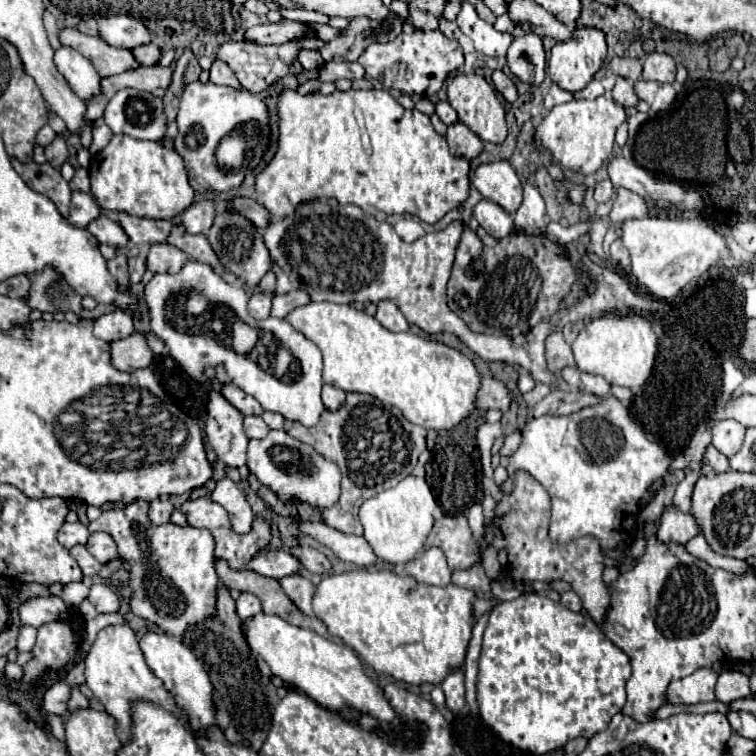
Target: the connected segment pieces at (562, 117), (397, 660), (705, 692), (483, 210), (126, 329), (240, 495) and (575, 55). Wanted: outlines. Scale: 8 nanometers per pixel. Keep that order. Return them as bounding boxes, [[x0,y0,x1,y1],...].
[[538,97,628,175],[314,569,476,685],[668,667,718,705],[474,199,514,237],[94,311,134,343],[210,477,254,533],[548,27,606,93]]

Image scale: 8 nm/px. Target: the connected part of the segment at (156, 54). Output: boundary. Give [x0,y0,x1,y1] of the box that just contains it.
[132,43,160,65]

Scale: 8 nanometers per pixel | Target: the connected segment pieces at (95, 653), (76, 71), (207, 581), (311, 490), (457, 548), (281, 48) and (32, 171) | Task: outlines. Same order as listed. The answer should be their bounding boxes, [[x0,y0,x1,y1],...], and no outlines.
[[84,625,184,743],[54,47,100,105],[88,499,220,635],[248,431,342,509],[426,515,476,569],[218,37,324,93],[12,159,70,217]]

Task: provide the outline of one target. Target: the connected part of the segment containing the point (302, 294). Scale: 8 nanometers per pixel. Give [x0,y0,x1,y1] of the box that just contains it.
[272,289,310,319]

